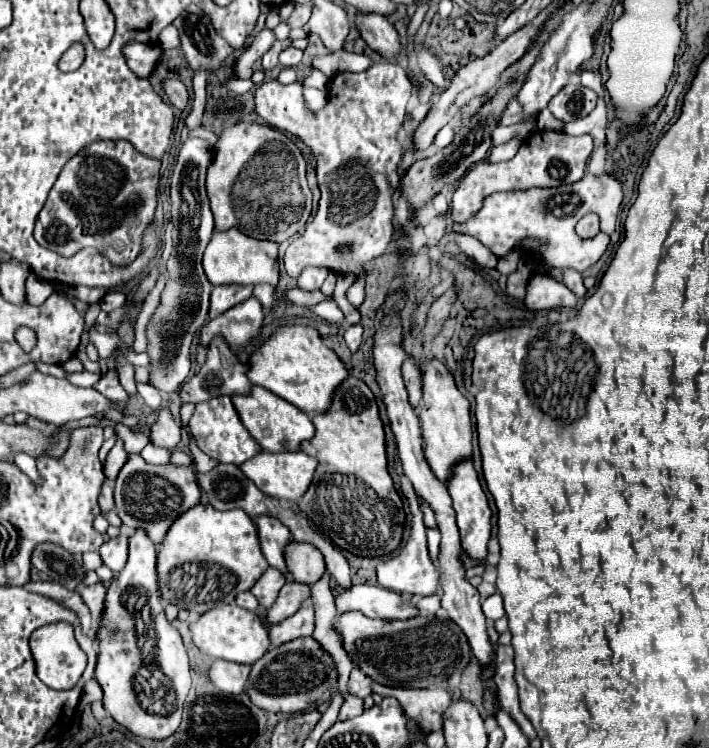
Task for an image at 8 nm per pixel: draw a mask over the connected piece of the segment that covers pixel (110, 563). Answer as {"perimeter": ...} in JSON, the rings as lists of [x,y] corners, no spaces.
{"perimeter":[[[119,535],[113,539],[105,539],[99,549],[99,555],[113,573],[119,573],[127,563],[127,537]]]}

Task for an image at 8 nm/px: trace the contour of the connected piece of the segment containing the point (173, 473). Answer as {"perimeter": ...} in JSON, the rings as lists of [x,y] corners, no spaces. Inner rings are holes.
{"perimeter":[[[129,455],[129,461],[119,471],[115,479],[115,511],[121,517],[123,525],[129,529],[147,529],[151,541],[155,545],[161,543],[167,527],[201,501],[201,489],[197,485],[195,473],[191,467],[177,467],[177,465],[149,465],[143,461],[141,455]]]}

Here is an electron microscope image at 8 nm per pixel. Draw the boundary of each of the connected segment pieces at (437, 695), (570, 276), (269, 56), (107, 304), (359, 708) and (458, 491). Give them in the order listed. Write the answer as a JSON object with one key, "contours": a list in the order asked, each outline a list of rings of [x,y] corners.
{"contours":[[[[379,683],[373,685],[373,693],[381,697],[395,697],[411,719],[419,721],[427,731],[443,729],[443,713],[453,703],[449,691],[445,689],[427,689],[427,691],[409,691],[409,689],[389,689]]],[[[563,271],[563,283],[577,295],[577,297],[585,297],[587,289],[583,285],[583,277],[577,271]]],[[[285,39],[285,41],[275,41],[273,47],[271,47],[271,51],[267,51],[267,53],[261,57],[261,67],[263,67],[263,71],[271,71],[271,69],[277,65],[277,55],[279,55],[279,51],[285,49],[285,47],[289,47],[289,45],[291,45],[289,39]]],[[[109,291],[100,301],[100,308],[106,313],[110,313],[113,310],[123,307],[126,302],[127,296],[119,291]]],[[[347,697],[341,711],[339,711],[339,719],[345,721],[345,719],[351,719],[351,717],[357,717],[363,713],[363,701],[358,697]]],[[[461,459],[451,467],[451,475],[447,479],[447,491],[453,499],[453,509],[457,513],[457,527],[461,531],[463,551],[473,559],[483,561],[487,555],[487,541],[491,537],[491,509],[487,505],[487,497],[479,485],[471,459]]]]}

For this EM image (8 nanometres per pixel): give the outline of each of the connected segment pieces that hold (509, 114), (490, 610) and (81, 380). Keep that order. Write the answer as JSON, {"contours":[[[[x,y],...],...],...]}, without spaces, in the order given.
{"contours":[[[[511,99],[509,105],[505,107],[505,111],[499,117],[499,125],[513,125],[513,123],[519,123],[519,119],[523,119],[521,107],[519,107],[517,99]]],[[[493,593],[487,601],[483,601],[483,613],[487,619],[491,621],[497,621],[499,617],[505,615],[505,609],[503,609],[503,599],[499,593]]],[[[81,371],[81,373],[67,373],[67,381],[77,387],[93,387],[93,383],[99,379],[97,373]]]]}

